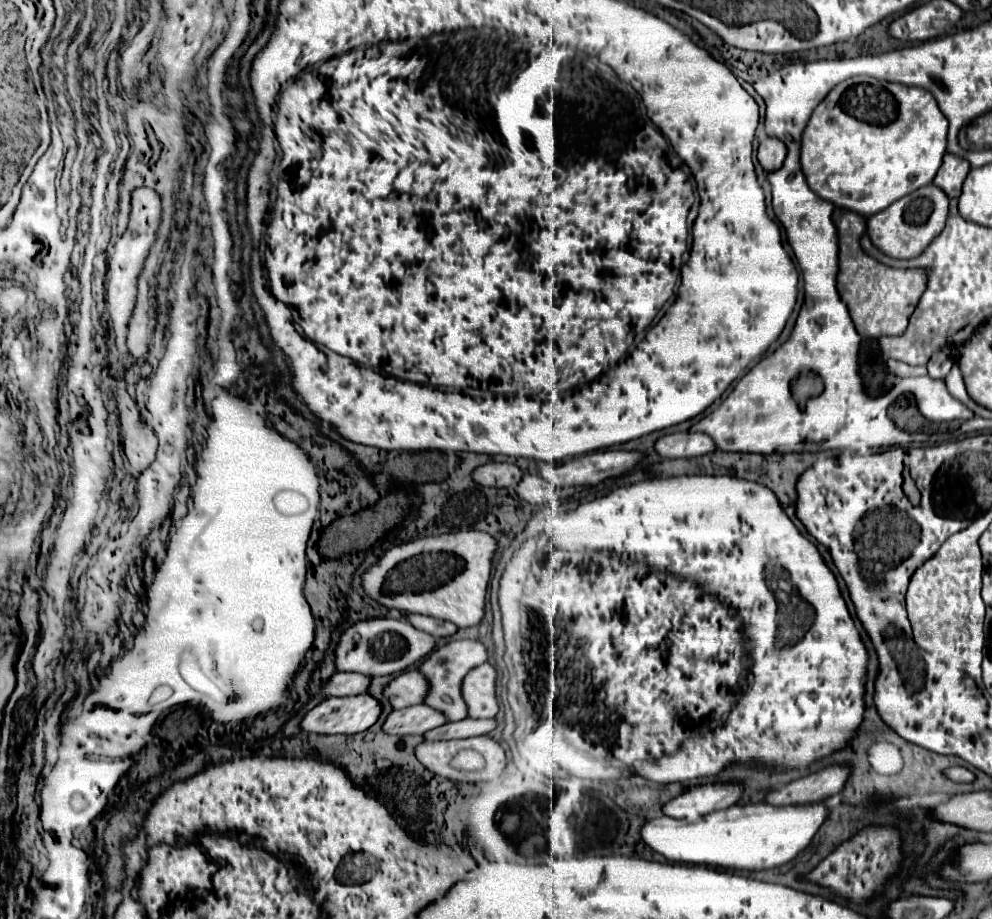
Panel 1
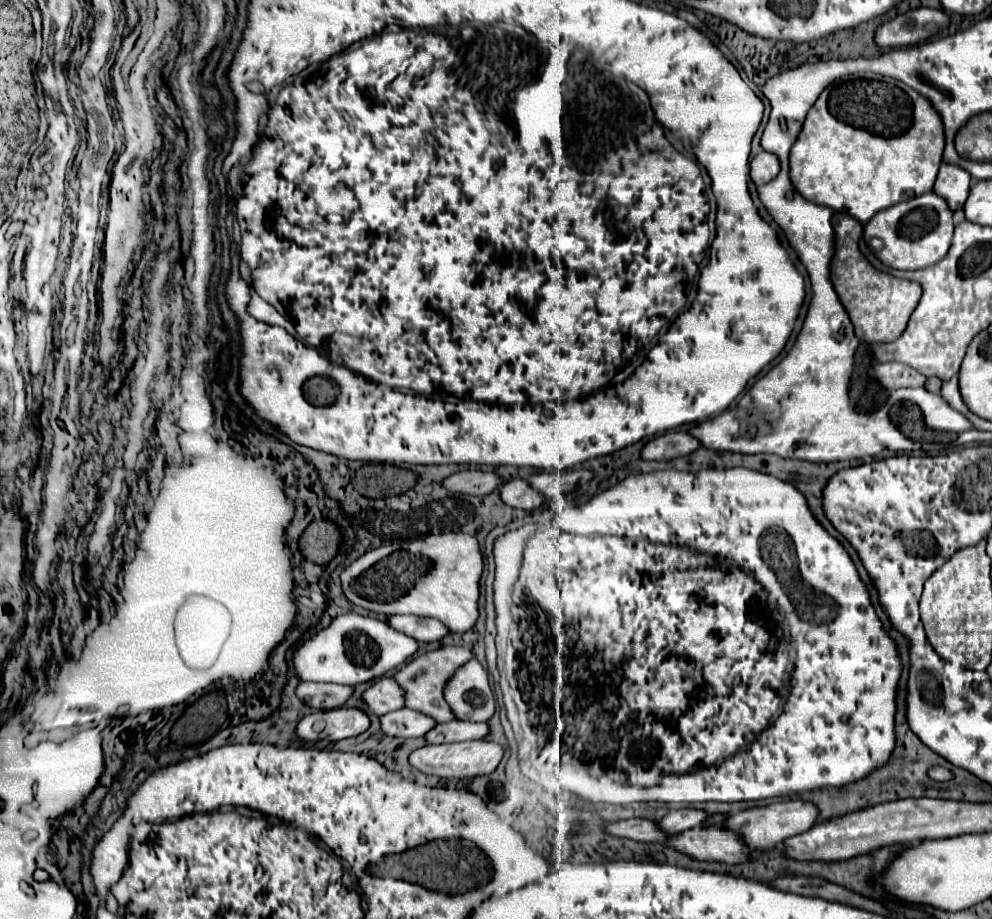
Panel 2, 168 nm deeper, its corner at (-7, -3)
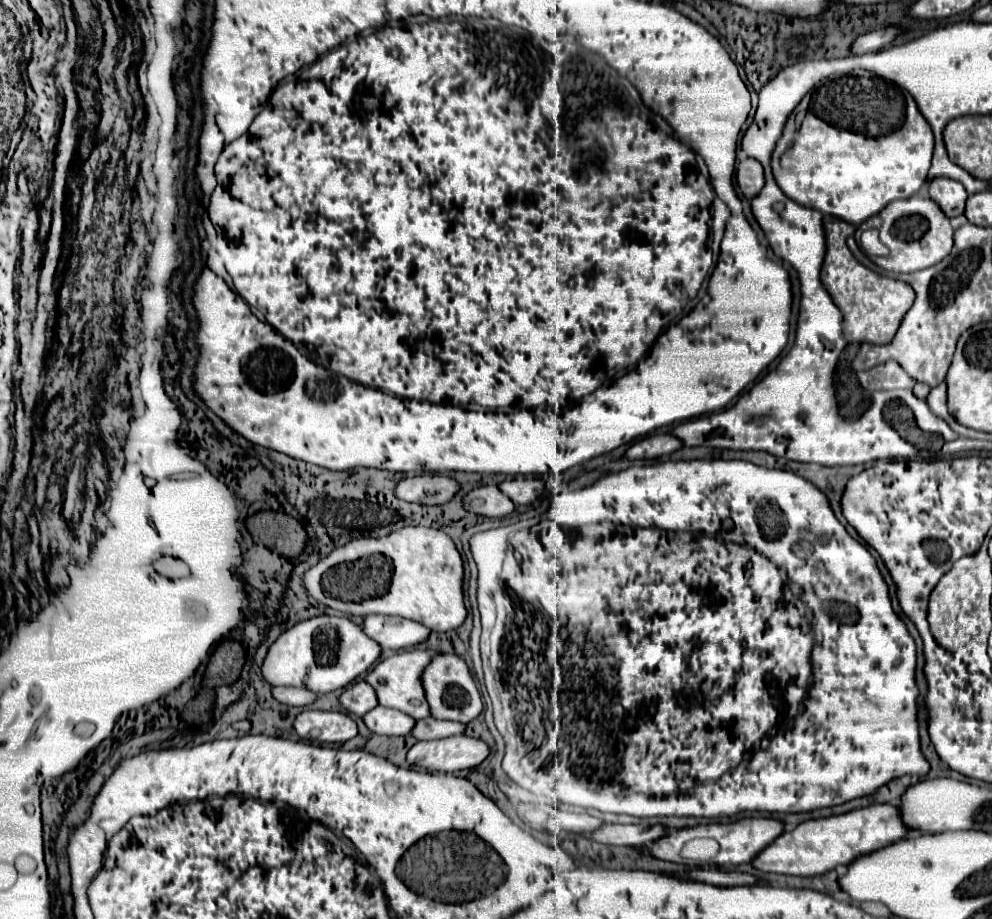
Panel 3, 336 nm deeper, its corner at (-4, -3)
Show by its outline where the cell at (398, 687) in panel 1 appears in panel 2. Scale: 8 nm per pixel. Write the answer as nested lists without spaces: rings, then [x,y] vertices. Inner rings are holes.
[[[381,676],[363,694],[363,700],[377,716],[383,716],[387,712],[393,712],[405,706],[405,692],[399,688],[399,684],[395,684],[393,676]]]

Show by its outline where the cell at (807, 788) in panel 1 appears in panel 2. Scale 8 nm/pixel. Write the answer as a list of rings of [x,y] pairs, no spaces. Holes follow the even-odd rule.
[[[787,800],[787,802],[773,802],[769,806],[755,806],[743,812],[737,812],[727,818],[725,826],[735,828],[735,832],[741,832],[741,836],[757,850],[773,848],[775,844],[785,842],[791,836],[807,832],[811,826],[815,826],[819,820],[819,808],[813,802],[805,800]]]

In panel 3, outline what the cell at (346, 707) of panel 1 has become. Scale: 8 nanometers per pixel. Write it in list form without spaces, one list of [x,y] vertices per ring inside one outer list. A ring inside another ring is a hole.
[[[306,710],[294,720],[294,730],[300,738],[308,736],[318,742],[338,742],[344,744],[358,734],[356,722],[344,712],[320,712]]]

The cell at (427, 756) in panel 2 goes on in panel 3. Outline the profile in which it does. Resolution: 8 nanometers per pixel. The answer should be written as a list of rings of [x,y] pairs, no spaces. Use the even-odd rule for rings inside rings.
[[[466,734],[416,742],[408,750],[408,764],[434,772],[456,772],[476,768],[490,754],[488,746]]]

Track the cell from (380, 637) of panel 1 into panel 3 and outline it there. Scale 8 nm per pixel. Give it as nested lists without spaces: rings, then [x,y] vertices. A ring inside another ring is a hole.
[[[316,616],[294,624],[276,638],[262,662],[262,678],[272,686],[296,686],[308,688],[316,694],[324,694],[340,690],[354,682],[354,678],[358,678],[370,668],[370,664],[380,656],[380,652],[382,648],[348,618]],[[320,632],[326,632],[328,640],[326,644],[322,644],[322,650],[316,652],[316,636]]]

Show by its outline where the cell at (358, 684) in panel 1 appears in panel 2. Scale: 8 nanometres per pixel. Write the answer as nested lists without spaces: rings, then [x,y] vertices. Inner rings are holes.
[[[301,682],[297,686],[297,696],[317,710],[333,710],[347,704],[353,696],[353,686],[345,684],[323,684],[323,682]]]

